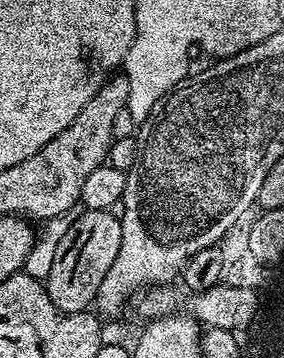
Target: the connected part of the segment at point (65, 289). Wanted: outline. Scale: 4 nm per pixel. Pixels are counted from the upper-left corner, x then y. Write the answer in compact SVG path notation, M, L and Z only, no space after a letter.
M84 210L76 214L69 225L69 233L65 233L65 237L61 237L61 245L57 245L53 269L49 269L49 277L45 281L49 301L53 301L55 308L64 315L88 310L94 304L97 289L101 289L101 281L105 281L105 273L109 273L120 249L121 218L118 214L112 210Z

